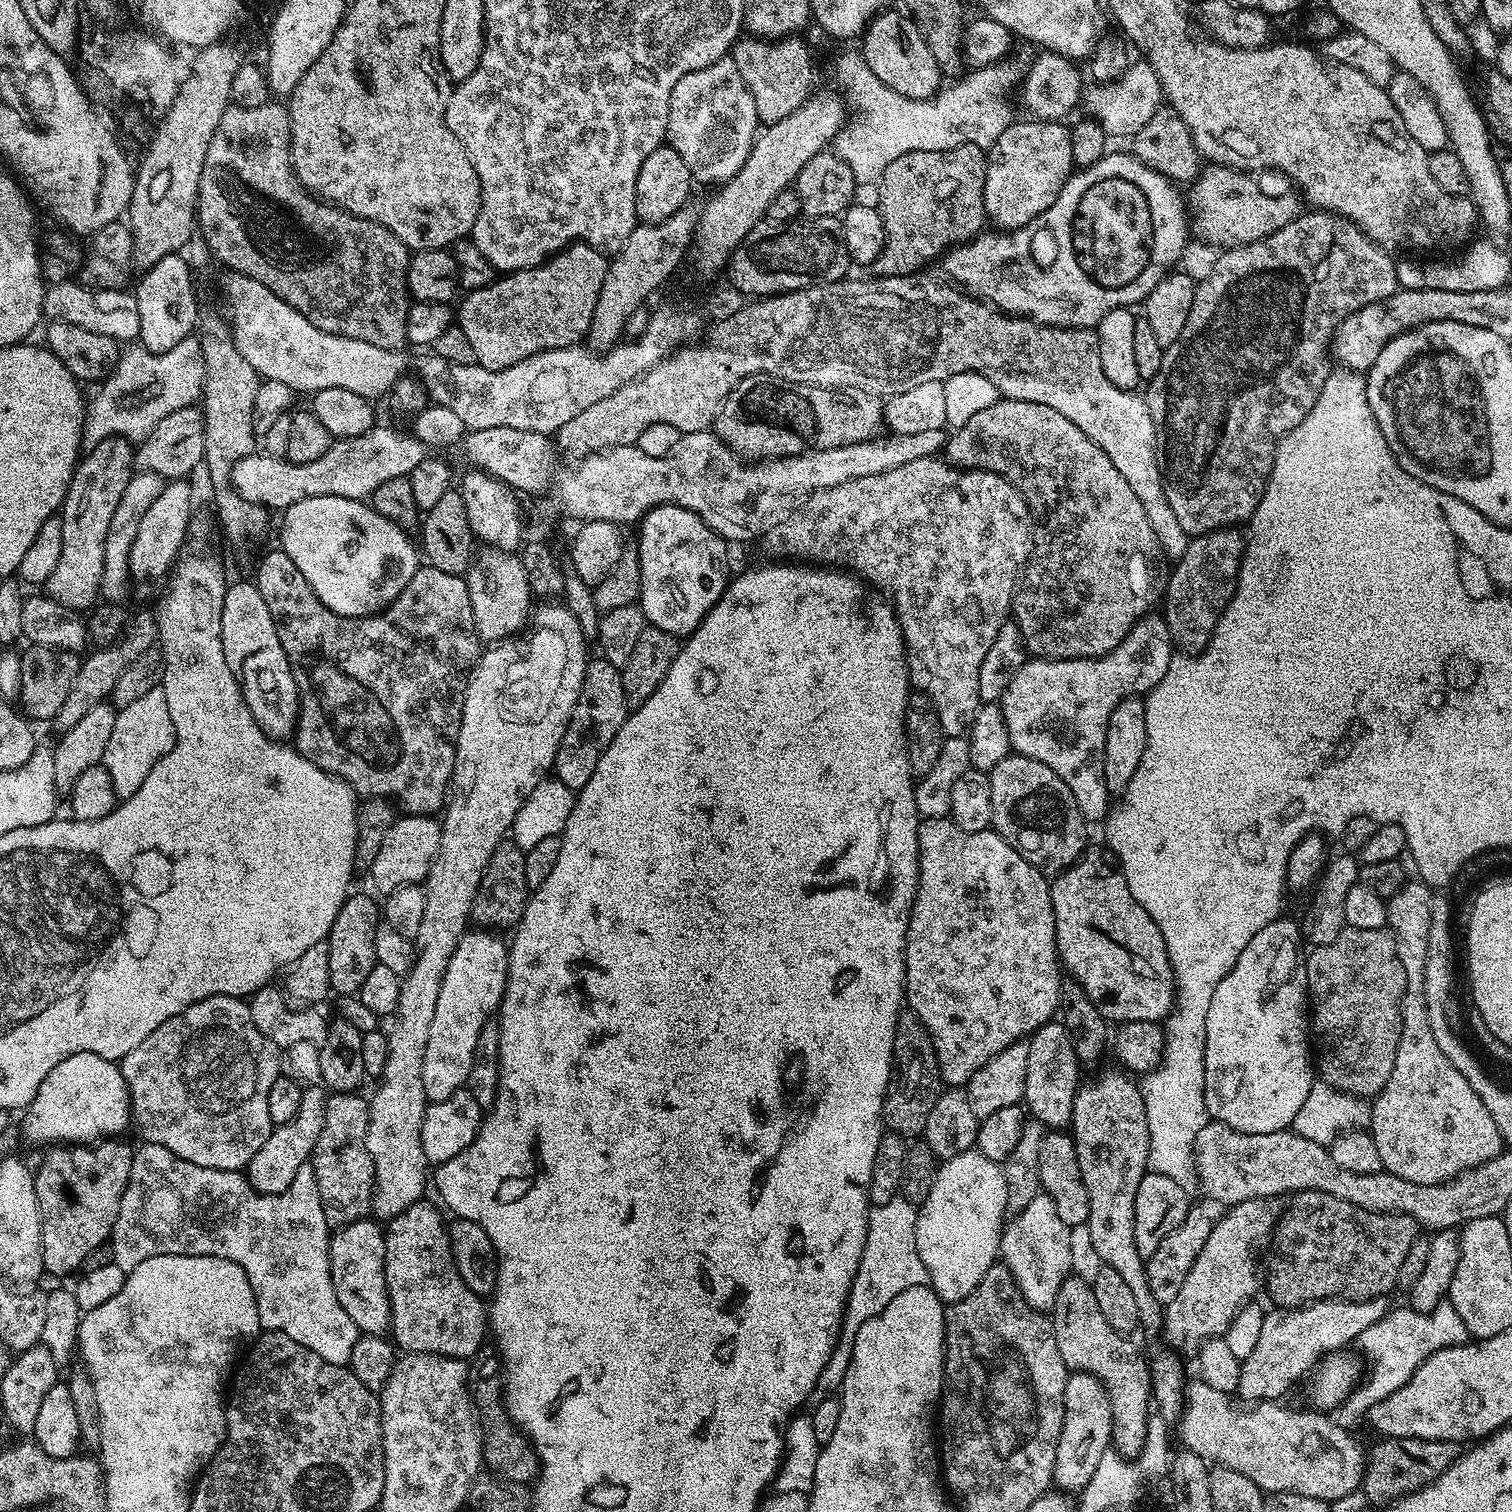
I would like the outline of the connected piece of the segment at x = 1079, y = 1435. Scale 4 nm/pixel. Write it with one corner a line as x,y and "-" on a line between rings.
1072,1372
1066,1382
1064,1391
1064,1417
1062,1418
1062,1434
1058,1438
1058,1450
1052,1475
1055,1487
1065,1494
1078,1494
1094,1478
1094,1470
1098,1470
1098,1462
1102,1462
1102,1454
1110,1450
1112,1444
1112,1411
1110,1398
1102,1386
1089,1372

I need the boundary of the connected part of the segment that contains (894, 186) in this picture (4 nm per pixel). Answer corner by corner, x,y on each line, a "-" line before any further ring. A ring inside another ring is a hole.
962,145
948,150
914,150
894,159
882,174
878,211
884,227
884,245
878,258
870,266
873,277
910,276
921,271
923,264
943,257
944,253
969,240
977,239
986,228
984,214
984,179
988,162
985,149
974,145

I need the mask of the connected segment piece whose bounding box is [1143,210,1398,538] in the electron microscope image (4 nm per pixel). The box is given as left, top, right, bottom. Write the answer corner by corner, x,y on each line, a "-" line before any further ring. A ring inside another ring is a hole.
1305,211
1294,222
1282,226
1282,230
1274,230
1274,234
1258,242
1239,244
1237,248
1221,251
1217,256
1220,257
1213,262
1212,269
1204,276
1204,281
1200,280
1195,285
1193,305
1190,307
1186,324
1177,340
1164,348
1162,366
1156,377
1147,381
1148,392
1143,393
1144,403
1148,406
1148,413
1156,431
1156,460
1160,463
1164,493
1170,502
1170,510
1174,510
1174,518
1178,518
1179,525
1182,526
1182,530
1186,530
1190,538
1204,536
1208,532
1219,532
1221,528
1240,526
1251,520
1268,482
1280,439
1292,432
1294,426
1302,422
1302,418
1306,418
1322,386
1328,381
1330,368
1324,365
1324,352
1326,356
1336,329
1350,314
1374,302
1390,298
1398,291
1397,261
1385,249
1378,247
1353,220
1347,220
1345,216
1336,216
1332,212

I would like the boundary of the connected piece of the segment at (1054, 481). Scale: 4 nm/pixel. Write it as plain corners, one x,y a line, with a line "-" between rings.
998,398
994,406
986,406
986,410
974,414
970,422
966,422
949,435
942,456
954,468
963,468
970,472
993,472
1006,478
1006,482
1010,482
1010,486
1014,486
1026,502
1031,519
1034,521
1034,535
1030,540
1027,565
1019,577
1016,595
1012,597
1011,615
1020,631
1025,649
1033,657
1046,660
1085,660
1104,656
1110,650
1114,650
1114,646
1118,646
1118,642
1122,642
1126,634
1130,634
1137,620
1149,615
1151,608
1148,607
1152,604
1152,563
1155,562
1156,556
1158,557
1156,535
1150,526
1150,518
1146,518
1142,502
1138,502
1130,486
1126,486
1118,470
1114,470
1110,458
1106,458
1104,451
1090,438
1086,438
1086,434
1082,434
1082,430
1078,430
1078,426
1074,426
1068,418
1058,414
1056,410
1050,410
1050,406
1042,406
1038,402

